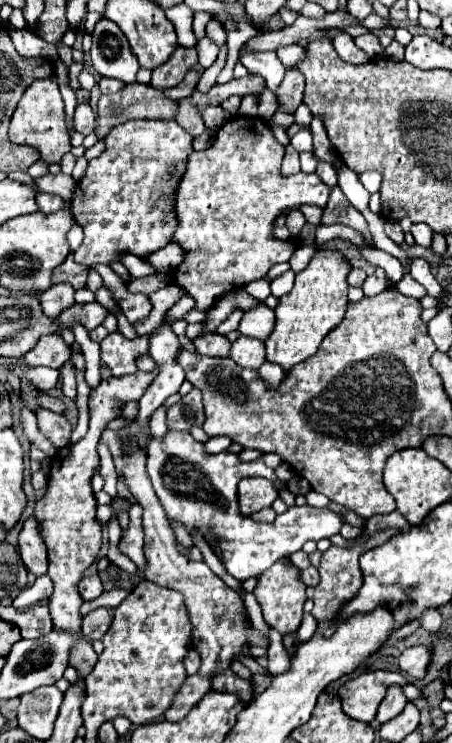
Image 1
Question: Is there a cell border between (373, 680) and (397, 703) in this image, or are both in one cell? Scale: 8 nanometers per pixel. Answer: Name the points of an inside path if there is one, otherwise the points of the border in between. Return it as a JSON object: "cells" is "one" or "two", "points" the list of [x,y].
{"cells":"two","points":[[374,725],[380,703],[382,703],[382,701],[384,700],[387,690],[392,685],[401,685],[402,687]]}

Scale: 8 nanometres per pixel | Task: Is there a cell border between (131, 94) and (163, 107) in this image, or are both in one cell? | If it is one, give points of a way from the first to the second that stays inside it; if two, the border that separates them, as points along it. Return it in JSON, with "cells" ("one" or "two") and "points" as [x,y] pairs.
{"cells":"one","points":[[147,103]]}

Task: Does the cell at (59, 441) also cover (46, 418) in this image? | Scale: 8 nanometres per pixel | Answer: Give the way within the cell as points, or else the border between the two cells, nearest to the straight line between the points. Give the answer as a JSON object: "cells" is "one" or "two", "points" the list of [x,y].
{"cells":"one","points":[[55,430]]}

